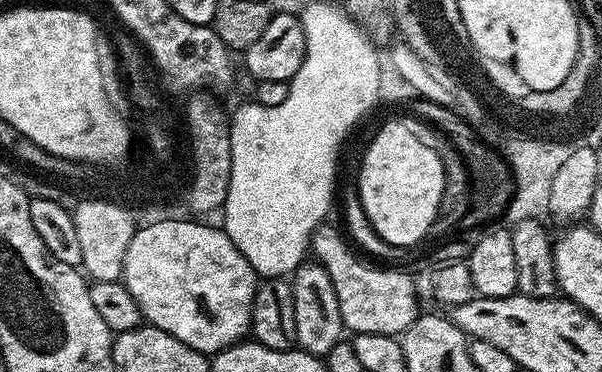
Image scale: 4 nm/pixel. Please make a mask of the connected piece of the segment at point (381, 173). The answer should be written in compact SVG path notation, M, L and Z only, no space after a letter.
M386 123L374 135L366 156L362 159L362 168L358 171L357 202L362 203L372 230L384 242L392 246L410 249L426 234L431 234L434 218L438 215L440 197L444 193L444 169L437 153L429 142L424 143L406 124Z

